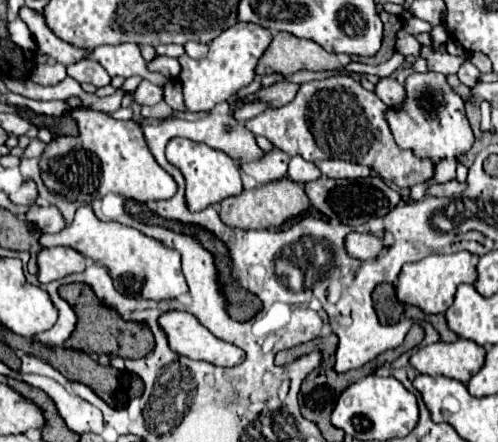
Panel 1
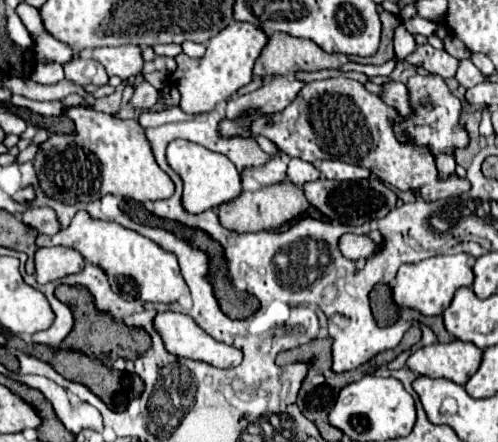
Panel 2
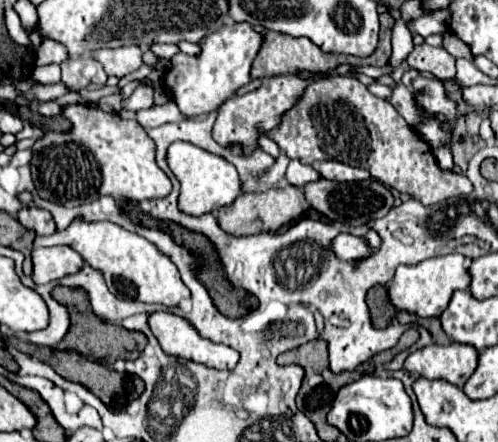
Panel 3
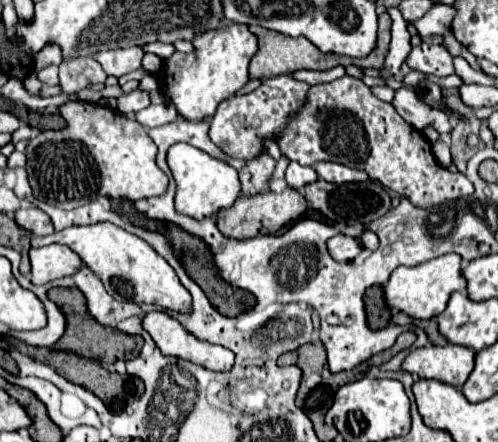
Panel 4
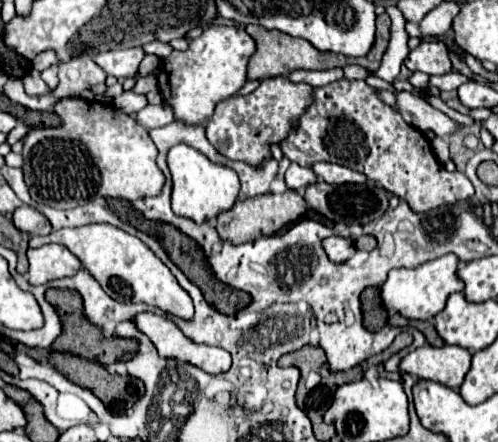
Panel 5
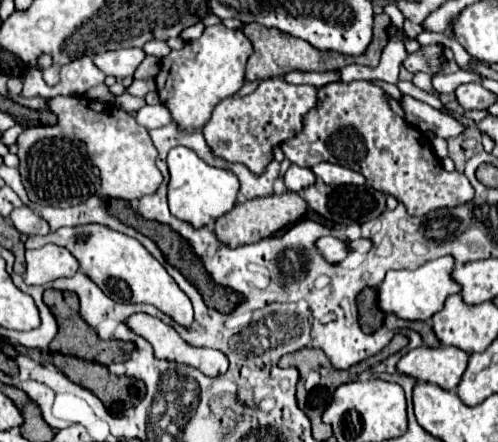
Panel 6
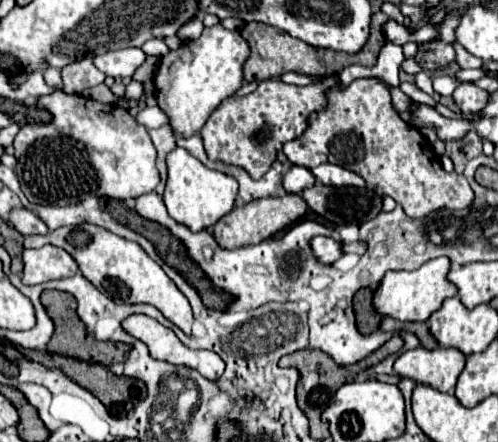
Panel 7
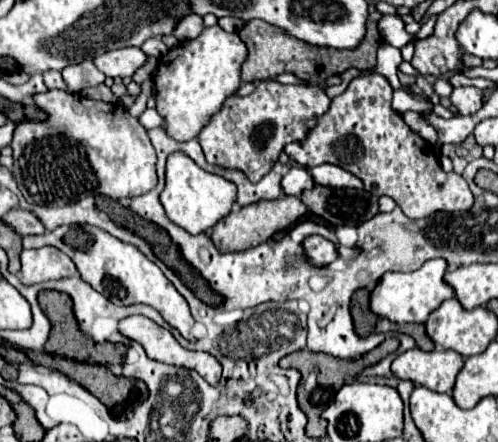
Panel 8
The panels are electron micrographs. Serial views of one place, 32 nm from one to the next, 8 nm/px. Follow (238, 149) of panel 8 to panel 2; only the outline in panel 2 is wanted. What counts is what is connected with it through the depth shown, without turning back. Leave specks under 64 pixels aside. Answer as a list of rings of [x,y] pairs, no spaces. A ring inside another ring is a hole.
[[[274,76],[274,78],[266,78],[264,86],[258,88],[256,92],[250,92],[246,96],[232,96],[226,106],[226,118],[220,122],[220,132],[224,136],[250,134],[250,130],[248,130],[250,120],[254,120],[260,114],[280,112],[298,96],[302,86],[304,86],[304,82],[292,80],[288,76]],[[246,108],[258,108],[258,114],[248,116],[240,122],[238,116]]]

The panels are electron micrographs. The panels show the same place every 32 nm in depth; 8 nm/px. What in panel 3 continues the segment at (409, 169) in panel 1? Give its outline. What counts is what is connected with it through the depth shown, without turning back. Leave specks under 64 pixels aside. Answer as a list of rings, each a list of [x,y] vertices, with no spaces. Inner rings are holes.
[[[336,76],[310,82],[304,96],[300,96],[300,100],[284,112],[280,124],[262,134],[272,138],[288,158],[298,158],[304,164],[338,160],[358,168],[364,166],[382,184],[410,194],[426,206],[446,198],[470,194],[470,180],[454,172],[442,172],[436,166],[430,146],[420,142],[408,130],[410,126],[392,104],[370,94],[356,78]]]

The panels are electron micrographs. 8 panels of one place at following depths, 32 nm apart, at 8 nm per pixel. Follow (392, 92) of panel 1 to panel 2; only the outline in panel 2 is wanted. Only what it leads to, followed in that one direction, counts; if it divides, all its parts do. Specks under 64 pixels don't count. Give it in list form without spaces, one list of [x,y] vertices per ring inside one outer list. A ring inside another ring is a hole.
[[[390,80],[390,82],[382,84],[382,94],[380,94],[380,96],[382,96],[382,100],[384,100],[388,106],[396,108],[402,116],[410,116],[408,88],[406,88],[402,82]]]

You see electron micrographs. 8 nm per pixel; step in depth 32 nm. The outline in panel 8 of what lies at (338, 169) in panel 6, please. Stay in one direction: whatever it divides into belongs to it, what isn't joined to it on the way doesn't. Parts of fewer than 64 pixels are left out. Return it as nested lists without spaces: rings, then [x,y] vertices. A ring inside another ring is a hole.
[[[320,164],[310,170],[316,184],[330,186],[330,188],[362,188],[362,180],[352,176],[348,170],[334,166],[334,164]]]

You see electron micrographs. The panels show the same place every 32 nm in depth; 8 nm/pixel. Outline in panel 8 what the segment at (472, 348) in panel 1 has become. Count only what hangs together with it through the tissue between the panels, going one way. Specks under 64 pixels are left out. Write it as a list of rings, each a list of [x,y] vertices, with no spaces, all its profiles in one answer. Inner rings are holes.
[[[420,348],[406,350],[392,362],[394,376],[412,380],[436,392],[452,392],[458,372],[464,366],[464,358],[458,352],[436,348],[424,352]]]

